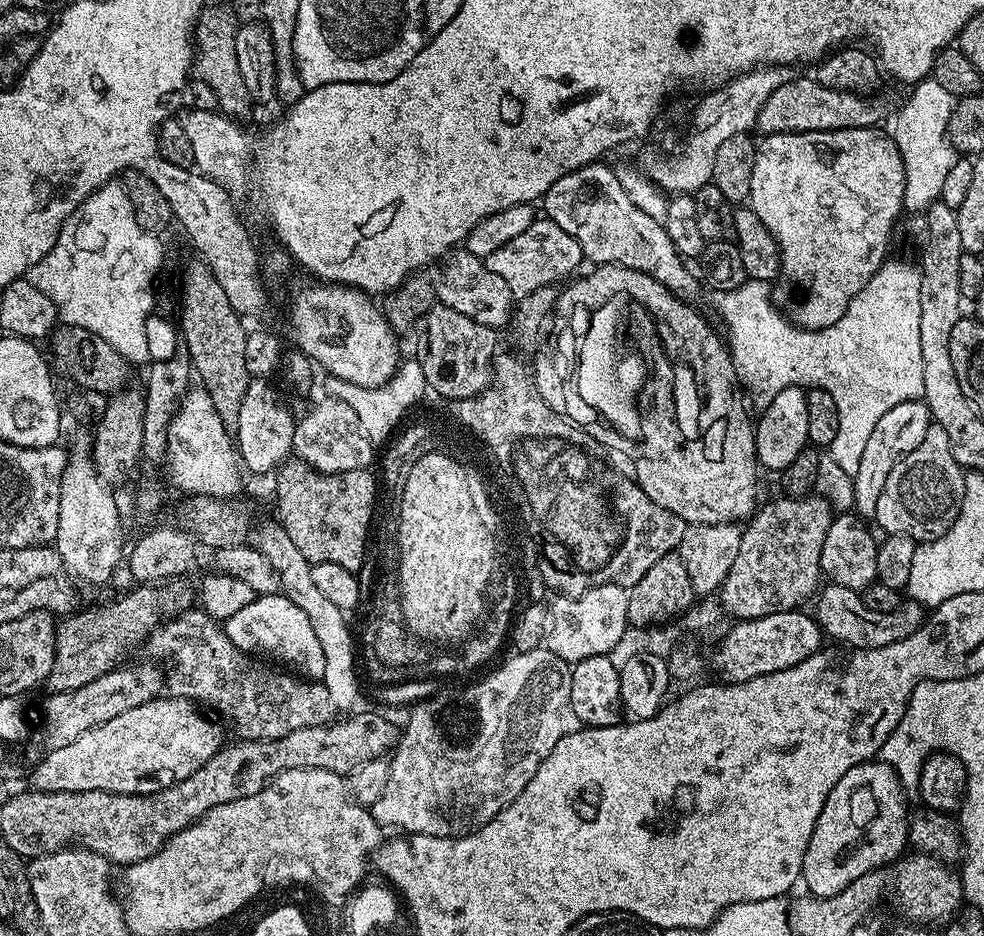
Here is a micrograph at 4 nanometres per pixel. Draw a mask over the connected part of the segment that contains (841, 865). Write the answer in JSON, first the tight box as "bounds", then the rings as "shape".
{"bounds":[802,760,910,898],"shape":[[[871,760],[851,767],[842,776],[838,785],[834,786],[830,798],[826,798],[826,806],[822,806],[822,814],[818,814],[814,834],[810,834],[810,846],[806,846],[806,858],[802,862],[802,884],[808,887],[805,889],[813,896],[830,898],[834,894],[841,893],[862,874],[895,863],[909,845],[910,811],[908,812],[906,803],[908,798],[896,772],[884,761]]]}

